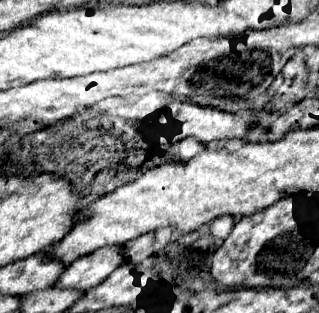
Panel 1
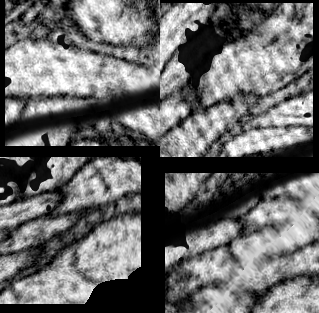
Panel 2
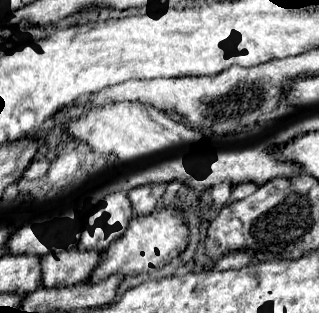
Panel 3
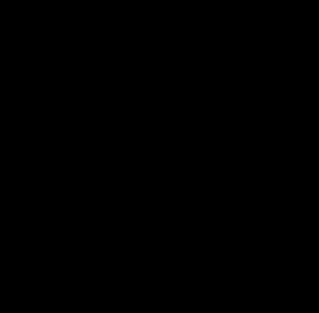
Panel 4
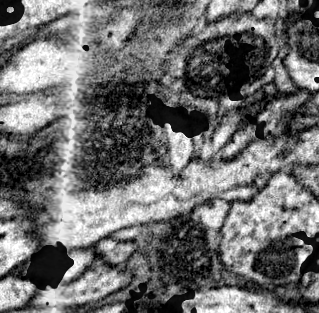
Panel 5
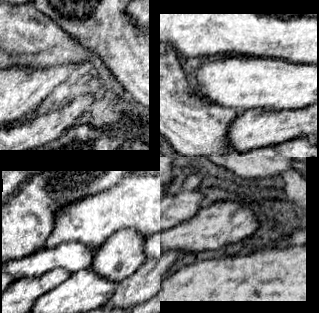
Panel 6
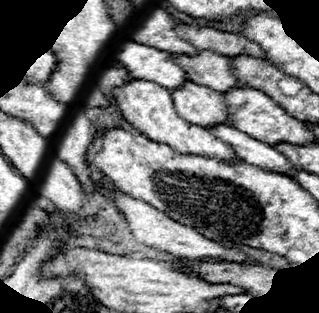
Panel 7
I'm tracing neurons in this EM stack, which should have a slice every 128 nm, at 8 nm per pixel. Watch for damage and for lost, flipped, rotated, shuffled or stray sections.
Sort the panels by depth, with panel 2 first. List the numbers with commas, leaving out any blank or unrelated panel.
2, 7, 6, 3, 1, 5

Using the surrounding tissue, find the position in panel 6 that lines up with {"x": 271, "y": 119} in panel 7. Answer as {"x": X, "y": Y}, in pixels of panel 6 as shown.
{"x": 99, "y": 288}

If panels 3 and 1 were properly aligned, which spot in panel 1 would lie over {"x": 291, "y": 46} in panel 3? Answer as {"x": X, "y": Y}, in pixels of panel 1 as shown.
{"x": 287, "y": 23}

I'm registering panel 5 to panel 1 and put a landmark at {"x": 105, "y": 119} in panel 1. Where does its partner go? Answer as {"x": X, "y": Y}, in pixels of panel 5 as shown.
{"x": 95, "y": 110}

